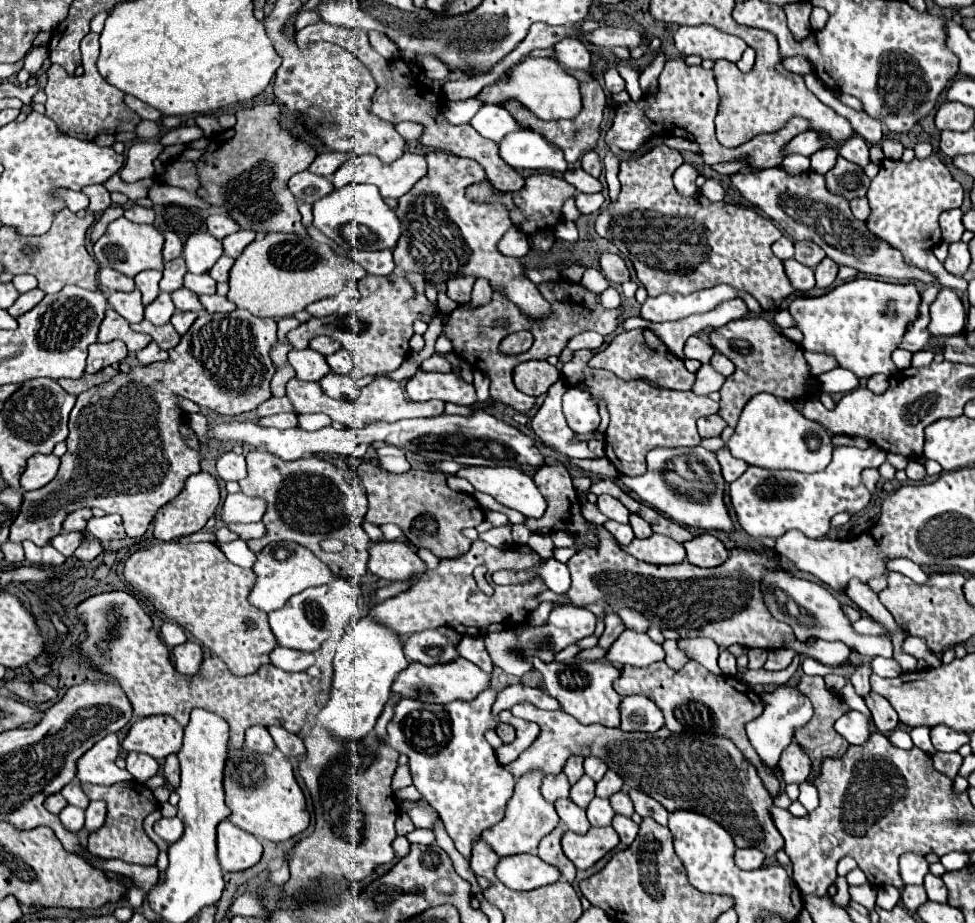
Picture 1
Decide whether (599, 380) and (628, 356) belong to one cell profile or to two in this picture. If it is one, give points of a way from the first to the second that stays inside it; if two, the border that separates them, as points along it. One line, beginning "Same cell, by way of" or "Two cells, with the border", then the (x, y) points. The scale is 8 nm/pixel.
Two cells, with the border (595, 353), (588, 362), (590, 368), (612, 371), (617, 377), (625, 381), (647, 380), (649, 383), (664, 387), (665, 389), (692, 391)

